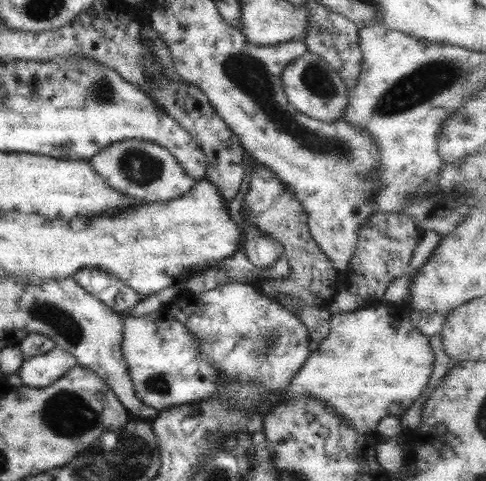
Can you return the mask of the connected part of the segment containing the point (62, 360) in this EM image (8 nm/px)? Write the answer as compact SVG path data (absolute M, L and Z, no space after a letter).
M56 345L44 355L22 362L18 371L22 384L36 388L48 387L77 364L76 358Z

